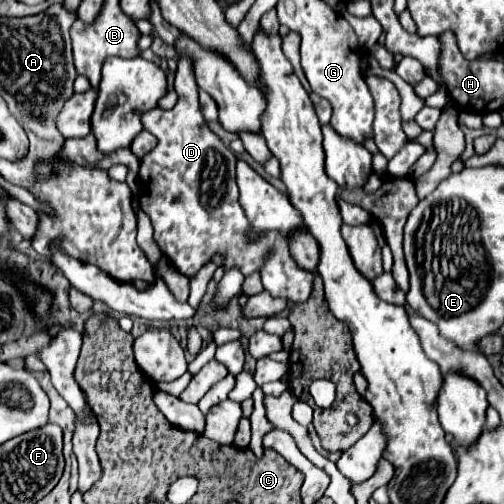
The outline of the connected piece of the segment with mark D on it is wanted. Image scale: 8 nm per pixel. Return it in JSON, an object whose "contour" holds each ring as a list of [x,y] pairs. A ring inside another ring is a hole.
{"contour":[[[180,59],[178,61],[178,71],[176,71],[176,93],[178,93],[178,103],[164,111],[164,109],[152,109],[142,115],[142,125],[150,133],[158,137],[158,147],[150,151],[146,157],[142,157],[140,165],[140,207],[150,215],[152,225],[154,225],[154,239],[162,253],[174,263],[174,267],[186,275],[192,277],[196,275],[210,259],[214,253],[224,253],[226,261],[224,267],[238,267],[242,269],[244,275],[250,275],[254,271],[260,271],[262,285],[272,297],[284,297],[290,303],[302,303],[306,297],[310,297],[314,273],[306,273],[304,269],[298,269],[296,261],[292,261],[288,253],[288,243],[278,237],[278,233],[270,233],[262,237],[258,243],[246,243],[246,231],[248,231],[248,221],[246,215],[238,203],[238,185],[236,185],[236,155],[228,145],[222,143],[222,139],[210,131],[206,125],[200,103],[198,103],[198,85],[194,81],[194,73],[190,69],[190,61]]]}

